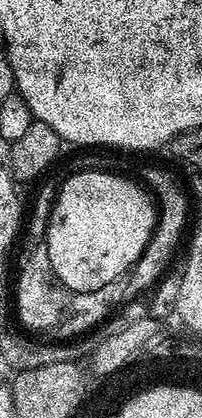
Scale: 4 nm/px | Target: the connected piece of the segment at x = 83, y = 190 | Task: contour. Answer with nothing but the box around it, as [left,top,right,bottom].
[43,172,157,293]

